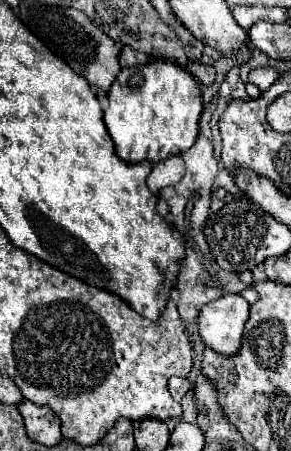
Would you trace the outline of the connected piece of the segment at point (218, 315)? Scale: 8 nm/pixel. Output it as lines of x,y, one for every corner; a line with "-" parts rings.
224,295
206,303
198,315
198,333
204,347
222,357
234,357
240,351
248,309
250,305
242,295

